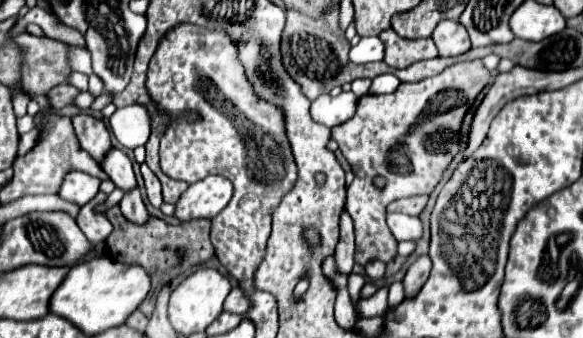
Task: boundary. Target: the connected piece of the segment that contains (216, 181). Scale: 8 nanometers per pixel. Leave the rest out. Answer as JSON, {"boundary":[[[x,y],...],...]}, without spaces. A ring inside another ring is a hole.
{"boundary":[[[210,175],[194,185],[190,185],[176,201],[174,217],[178,221],[194,219],[214,219],[232,197],[232,183],[226,177]]]}

